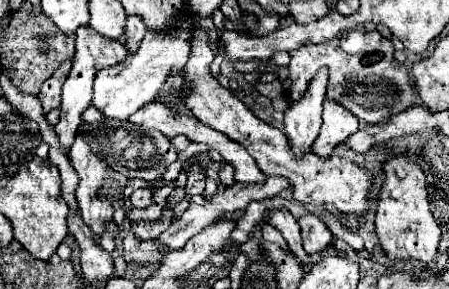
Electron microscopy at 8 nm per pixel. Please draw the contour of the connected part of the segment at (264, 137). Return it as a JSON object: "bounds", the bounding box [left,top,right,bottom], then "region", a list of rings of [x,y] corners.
{"bounds":[182,29,370,215],"region":[[[202,29],[202,35],[194,35],[192,39],[192,53],[182,69],[184,79],[192,83],[192,95],[184,99],[186,109],[192,111],[192,115],[202,121],[204,125],[224,133],[232,141],[246,147],[246,151],[256,159],[258,167],[264,175],[282,175],[288,177],[294,185],[294,199],[304,205],[334,205],[342,213],[354,213],[362,215],[368,211],[366,205],[366,191],[370,187],[370,173],[366,173],[364,167],[360,167],[356,161],[344,159],[344,157],[328,157],[322,159],[316,153],[306,151],[302,157],[294,157],[290,153],[290,141],[288,137],[278,129],[262,119],[258,119],[232,91],[224,89],[212,75],[210,75],[210,63],[214,61],[214,51],[208,43],[208,35]]]}

